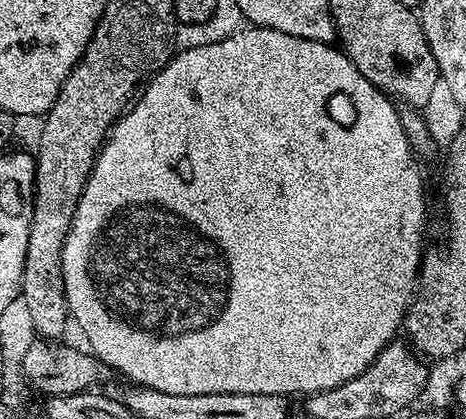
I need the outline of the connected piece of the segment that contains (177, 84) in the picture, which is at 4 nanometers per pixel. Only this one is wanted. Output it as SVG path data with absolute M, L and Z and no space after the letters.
M250 26L250 27L248 27L248 28L247 28L247 29L246 29L246 30L245 30L245 31L244 31L244 32L240 32L240 33L235 33L235 35L234 35L234 36L232 36L232 37L228 37L228 38L226 38L226 40L224 40L224 41L216 41L216 42L214 42L214 44L202 44L202 45L200 45L200 46L197 46L197 47L190 47L190 46L185 46L185 47L184 47L184 48L183 48L183 50L184 50L184 51L180 51L180 50L177 50L177 51L176 51L176 52L175 52L175 54L173 54L173 56L172 56L172 58L171 58L171 59L169 59L169 60L168 60L168 64L167 64L167 65L166 65L166 66L164 66L164 68L162 68L162 69L161 69L161 71L159 71L159 73L157 73L157 74L156 74L156 75L154 75L154 76L152 76L152 78L151 78L151 79L149 79L149 80L148 80L148 82L147 82L147 84L146 84L146 86L145 86L145 87L144 87L144 88L143 88L143 90L141 90L141 91L140 91L140 92L139 92L139 95L138 95L138 98L137 98L137 99L136 99L136 100L135 100L135 102L133 102L133 103L132 103L132 104L131 104L131 106L129 106L129 108L128 108L128 110L127 110L127 111L125 111L125 112L124 112L124 114L123 114L123 115L121 115L121 117L120 117L120 120L119 120L119 121L117 121L117 122L116 122L116 124L115 124L115 125L113 125L113 127L112 127L112 129L111 129L111 131L109 131L109 132L108 132L108 138L107 138L107 139L105 139L105 140L104 140L104 143L103 143L103 145L101 145L101 146L100 146L100 152L99 152L99 153L98 153L98 157L97 157L97 158L96 158L96 164L95 164L95 165L94 165L94 169L93 169L93 170L92 170L92 172L91 172L91 173L90 173L90 177L89 177L89 178L88 178L88 180L87 180L87 181L86 181L86 189L85 189L85 190L84 190L84 192L83 192L83 193L82 193L82 197L81 197L81 198L80 198L80 200L79 200L79 201L78 201L78 209L74 209L74 217L73 217L73 218L72 218L72 224L71 224L71 225L70 225L70 233L69 233L69 234L68 234L68 236L67 236L67 237L66 237L66 245L65 245L65 246L64 246L64 248L63 248L63 249L62 249L62 277L63 277L63 278L64 278L64 292L65 292L65 293L66 293L66 301L67 301L67 302L68 302L68 314L69 314L69 316L70 316L70 319L71 319L71 322L72 322L72 323L73 323L73 324L75 324L75 323L77 323L77 325L78 325L78 326L80 326L80 331L81 331L81 333L82 333L82 334L84 334L84 339L85 339L85 341L86 341L86 342L88 342L88 343L89 343L89 345L88 345L88 344L87 344L87 346L88 346L88 347L89 347L89 348L90 348L90 351L91 351L91 354L93 354L93 355L95 355L95 356L96 356L96 358L97 358L97 359L100 359L100 360L101 360L101 361L102 361L102 362L103 362L103 363L104 363L104 364L105 364L105 365L107 365L107 367L109 367L109 368L110 368L110 369L111 369L111 370L112 370L112 371L113 371L113 372L115 372L115 374L116 374L116 371L117 371L117 373L118 373L118 374L120 374L120 375L125 375L125 377L126 377L126 378L128 378L128 380L127 380L127 382L128 382L128 383L129 383L129 384L132 384L132 385L139 385L139 386L142 386L142 387L149 387L149 388L150 388L150 389L158 389L158 390L159 390L159 391L161 391L161 392L162 392L162 393L178 393L178 394L179 394L179 395L185 395L185 394L186 394L186 393L262 393L262 394L263 394L263 395L282 395L282 396L285 396L285 397L293 397L293 396L292 396L292 395L296 395L296 394L300 394L300 397L307 397L307 396L310 396L310 395L314 395L314 394L316 394L316 392L317 392L317 391L325 391L325 390L326 390L326 389L334 389L334 388L335 388L335 387L337 387L337 386L338 386L338 385L342 385L342 384L343 384L343 383L345 383L345 382L346 382L346 381L350 381L350 380L351 380L351 379L353 379L353 378L354 378L354 377L358 377L358 373L362 373L362 372L363 372L363 371L364 371L364 370L365 370L365 369L366 369L366 368L367 368L367 367L368 367L368 366L369 366L369 365L371 365L371 364L372 364L372 363L373 363L373 361L375 361L375 359L376 359L376 355L377 355L377 354L378 354L378 352L379 352L379 351L381 351L381 350L382 350L382 348L383 348L383 347L384 347L384 346L385 346L385 345L386 345L386 344L387 344L387 343L391 343L391 342L393 342L393 340L395 340L395 339L396 339L396 338L397 338L397 335L396 335L396 330L397 330L397 331L398 331L398 332L399 332L399 331L400 331L400 330L401 330L401 327L402 327L402 324L403 324L403 321L404 321L404 317L405 317L405 314L406 314L406 312L407 312L407 310L408 310L408 305L409 305L409 302L410 302L410 300L411 300L411 299L412 299L412 298L413 298L413 295L414 295L414 288L415 288L415 287L416 287L416 286L417 286L417 283L418 283L418 272L419 272L419 270L420 270L420 257L421 257L421 254L422 254L422 252L423 252L423 250L424 250L424 248L425 248L425 246L426 246L426 238L425 238L425 239L424 239L424 179L423 179L423 177L422 177L422 176L420 176L420 167L419 167L419 165L418 165L418 164L416 164L416 163L415 163L415 161L414 161L414 160L412 160L412 155L413 155L413 156L414 156L414 149L413 149L413 147L412 147L412 145L411 145L411 144L410 144L410 143L409 143L409 142L408 142L408 138L407 138L407 137L406 137L406 133L405 133L405 132L404 132L404 130L403 130L403 129L402 129L402 121L401 121L401 120L400 120L400 113L399 113L399 110L398 110L398 107L397 107L397 104L396 104L396 103L395 103L395 102L393 102L393 100L392 100L392 99L391 99L391 98L389 98L389 96L387 96L387 95L385 95L385 94L384 94L384 92L383 92L383 91L379 91L379 90L378 90L378 88L377 88L377 87L376 87L376 86L374 86L374 84L373 84L373 83L371 83L371 82L370 82L370 81L366 81L366 77L362 77L362 73L358 73L358 69L357 69L357 68L356 68L356 66L354 66L354 64L352 64L352 62L351 62L351 61L349 61L349 60L348 60L348 57L347 57L347 55L345 55L345 54L344 54L344 52L343 52L343 50L341 50L341 48L340 48L340 47L339 47L339 46L336 46L336 45L333 45L333 44L331 44L331 43L319 43L319 42L318 42L318 41L312 41L312 40L303 40L303 39L302 39L302 37L294 37L294 36L291 36L291 35L289 35L289 34L287 34L287 33L280 33L280 32L276 32L276 31L275 31L275 30L274 30L274 29L272 29L272 28L264 28L264 27L258 27L258 26Z

